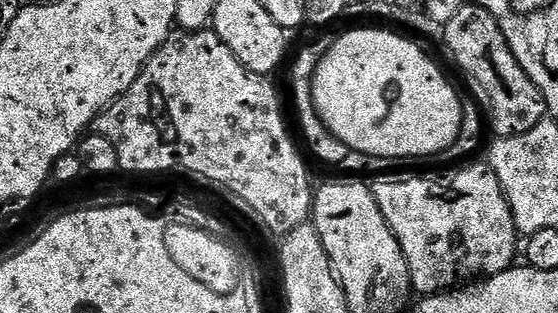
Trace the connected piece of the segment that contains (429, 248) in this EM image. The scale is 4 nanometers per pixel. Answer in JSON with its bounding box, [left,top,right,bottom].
[371,164,519,295]

